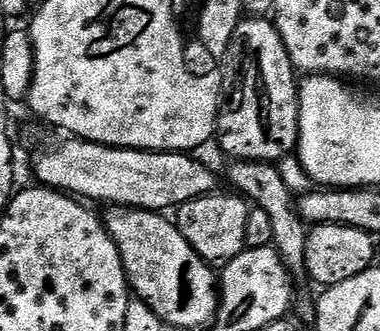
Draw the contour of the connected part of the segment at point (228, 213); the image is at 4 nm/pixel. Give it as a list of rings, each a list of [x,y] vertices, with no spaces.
[[[213,192],[182,204],[175,211],[176,227],[186,236],[190,248],[209,264],[227,264],[246,249],[246,216],[250,206],[239,193]]]

